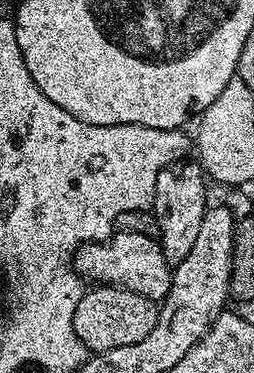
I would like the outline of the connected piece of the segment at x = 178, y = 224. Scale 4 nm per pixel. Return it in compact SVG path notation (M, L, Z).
M182 158L176 164L167 165L163 170L159 170L159 178L155 178L151 215L157 219L156 235L170 266L175 266L183 262L183 258L187 258L195 237L199 235L199 225L203 222L207 207L205 184L207 185L205 169L200 163L193 161L192 164L189 158Z

